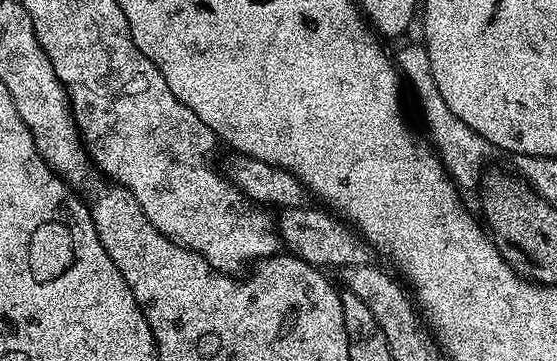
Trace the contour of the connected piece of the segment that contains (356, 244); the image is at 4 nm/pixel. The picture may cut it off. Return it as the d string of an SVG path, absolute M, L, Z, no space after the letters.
M314 205L283 208L278 211L277 229L280 243L296 258L305 260L310 266L342 268L368 261L369 247L358 233L330 209Z

